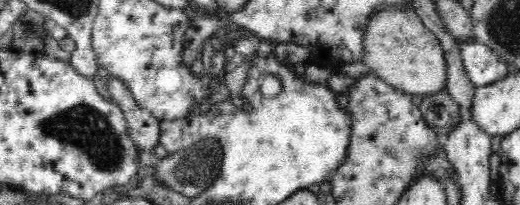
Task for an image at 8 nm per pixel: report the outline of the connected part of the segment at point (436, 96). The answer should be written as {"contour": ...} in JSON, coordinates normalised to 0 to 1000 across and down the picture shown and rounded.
{"contour":[[[858,434],[844,454],[819,459],[804,517],[813,585],[846,668],[858,654],[888,580],[888,527]]]}

